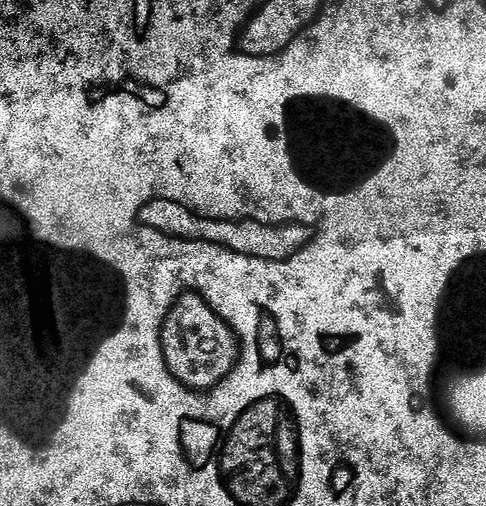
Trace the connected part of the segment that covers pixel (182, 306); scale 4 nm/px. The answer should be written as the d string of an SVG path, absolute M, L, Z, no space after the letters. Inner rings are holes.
M185 292L172 303L172 309L166 314L164 325L160 328L160 345L164 362L173 378L187 388L197 390L207 390L222 383L240 359L240 342L232 333L231 326L222 322L222 318L218 318L218 314L214 314L211 306L196 292Z

